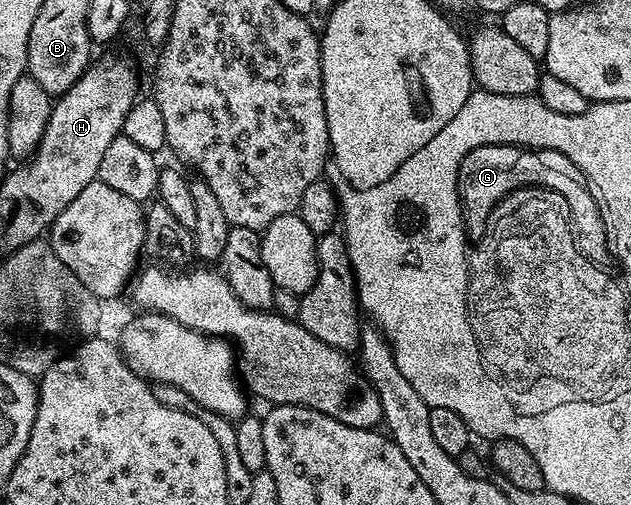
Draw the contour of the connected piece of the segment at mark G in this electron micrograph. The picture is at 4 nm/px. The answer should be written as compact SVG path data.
M515 145L479 147L462 161L458 185L460 206L464 208L464 229L469 240L483 237L490 213L511 191L520 187L545 187L566 197L566 205L570 205L572 210L572 236L584 260L592 265L608 265L604 263L613 262L606 225L602 225L602 213L594 201L594 193L590 193L582 169L578 169L578 165L574 165L574 161L562 153L525 149Z

